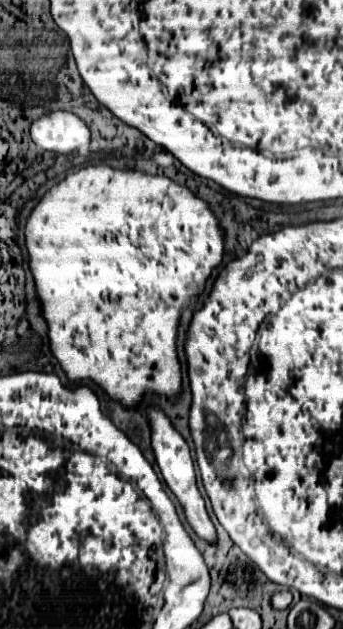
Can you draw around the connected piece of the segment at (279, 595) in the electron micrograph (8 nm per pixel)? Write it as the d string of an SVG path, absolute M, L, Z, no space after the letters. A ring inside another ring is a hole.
M281 590L281 592L275 592L275 596L271 598L271 606L275 610L285 610L291 604L291 600L293 600L291 592L289 590Z

